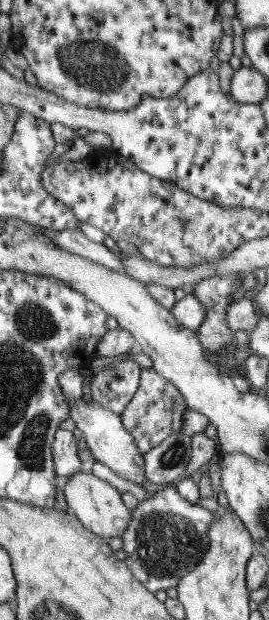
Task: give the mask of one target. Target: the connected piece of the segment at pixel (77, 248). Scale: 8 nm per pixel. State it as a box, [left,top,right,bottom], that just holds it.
[41,227,125,272]

